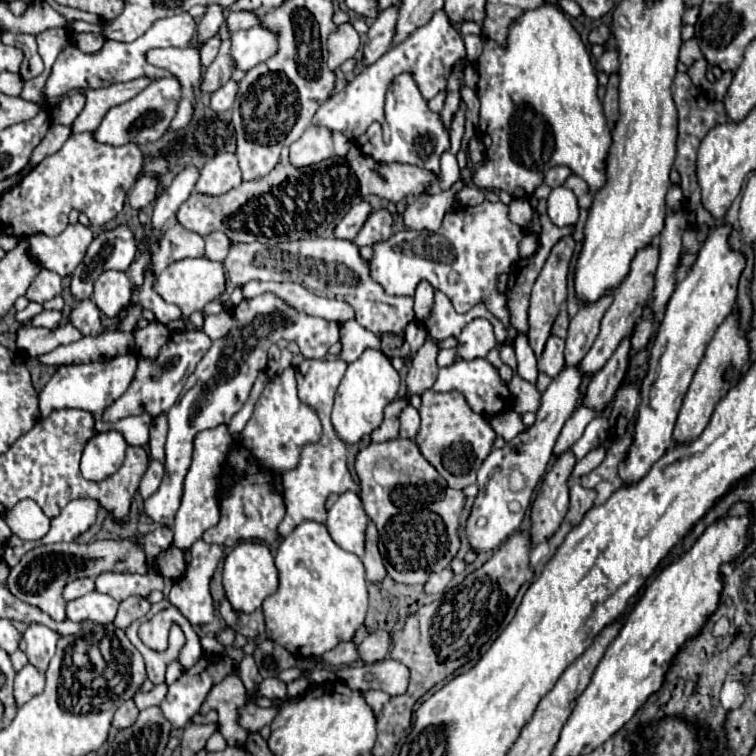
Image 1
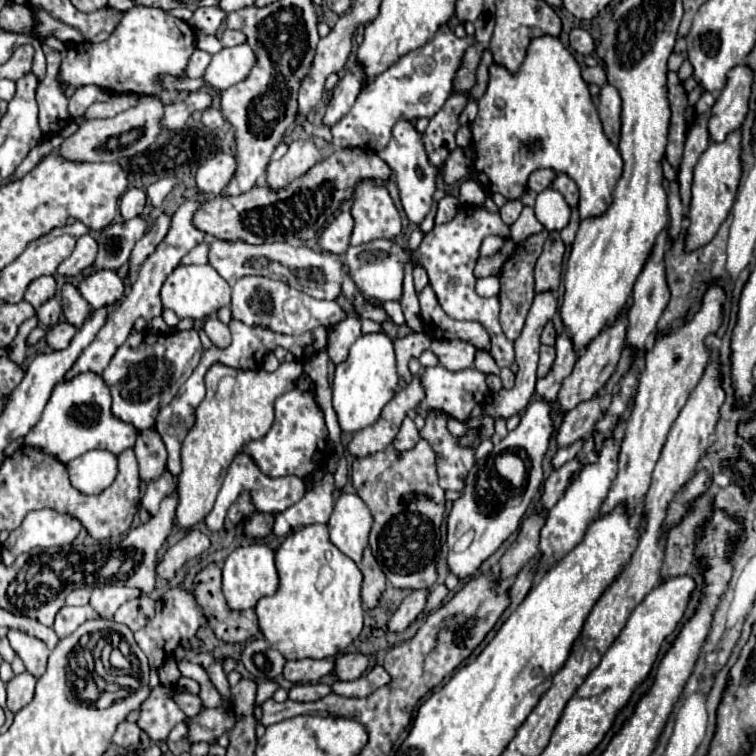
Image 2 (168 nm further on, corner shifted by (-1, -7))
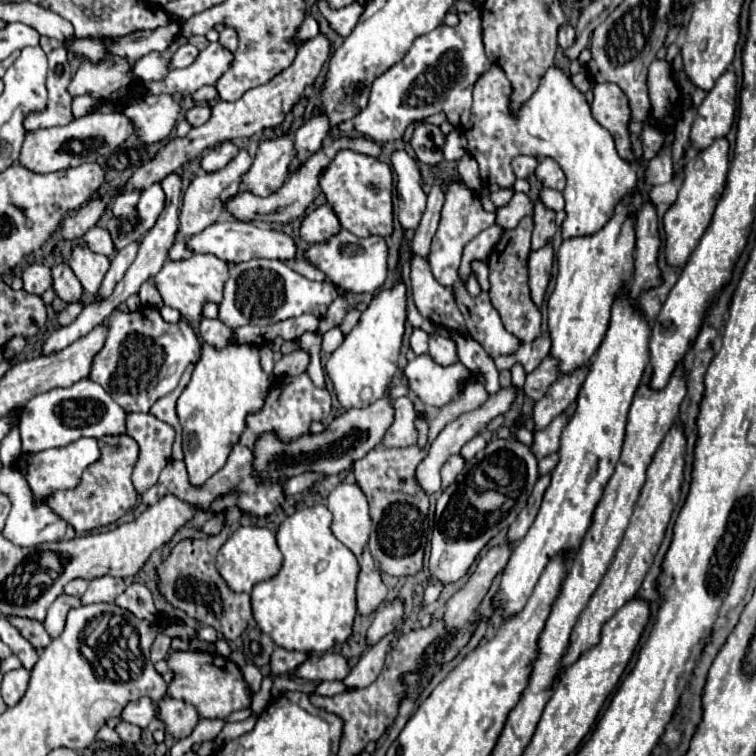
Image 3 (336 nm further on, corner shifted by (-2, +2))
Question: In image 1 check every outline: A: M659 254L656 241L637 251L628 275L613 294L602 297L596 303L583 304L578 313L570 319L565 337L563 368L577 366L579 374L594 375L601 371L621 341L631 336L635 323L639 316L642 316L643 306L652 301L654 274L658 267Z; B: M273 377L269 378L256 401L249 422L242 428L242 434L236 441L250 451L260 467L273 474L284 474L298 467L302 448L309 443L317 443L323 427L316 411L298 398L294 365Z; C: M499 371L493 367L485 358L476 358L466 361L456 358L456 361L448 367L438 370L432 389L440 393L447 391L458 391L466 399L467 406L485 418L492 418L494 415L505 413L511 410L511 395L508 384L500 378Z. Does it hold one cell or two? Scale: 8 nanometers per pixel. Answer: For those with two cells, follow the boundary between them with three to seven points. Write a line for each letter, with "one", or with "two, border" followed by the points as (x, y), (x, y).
A: two, border (613, 294), (609, 305), (598, 321), (597, 335), (590, 348), (577, 363), (577, 366)
B: one
C: one

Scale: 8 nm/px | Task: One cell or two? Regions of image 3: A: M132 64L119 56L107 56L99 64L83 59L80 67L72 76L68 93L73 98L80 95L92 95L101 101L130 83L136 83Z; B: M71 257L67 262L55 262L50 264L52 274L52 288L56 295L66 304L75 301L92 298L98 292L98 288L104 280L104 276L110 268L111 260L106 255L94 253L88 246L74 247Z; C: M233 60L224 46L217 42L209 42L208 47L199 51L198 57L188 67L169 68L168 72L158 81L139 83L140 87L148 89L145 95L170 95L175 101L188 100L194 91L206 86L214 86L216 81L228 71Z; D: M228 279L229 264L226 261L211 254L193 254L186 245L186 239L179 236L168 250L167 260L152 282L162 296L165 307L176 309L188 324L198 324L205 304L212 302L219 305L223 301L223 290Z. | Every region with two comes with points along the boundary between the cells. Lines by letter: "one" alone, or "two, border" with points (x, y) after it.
A: one
B: two, border (67, 262), (66, 264), (83, 288), (85, 296)
C: one
D: two, border (192, 253), (188, 258), (181, 260), (167, 260)

